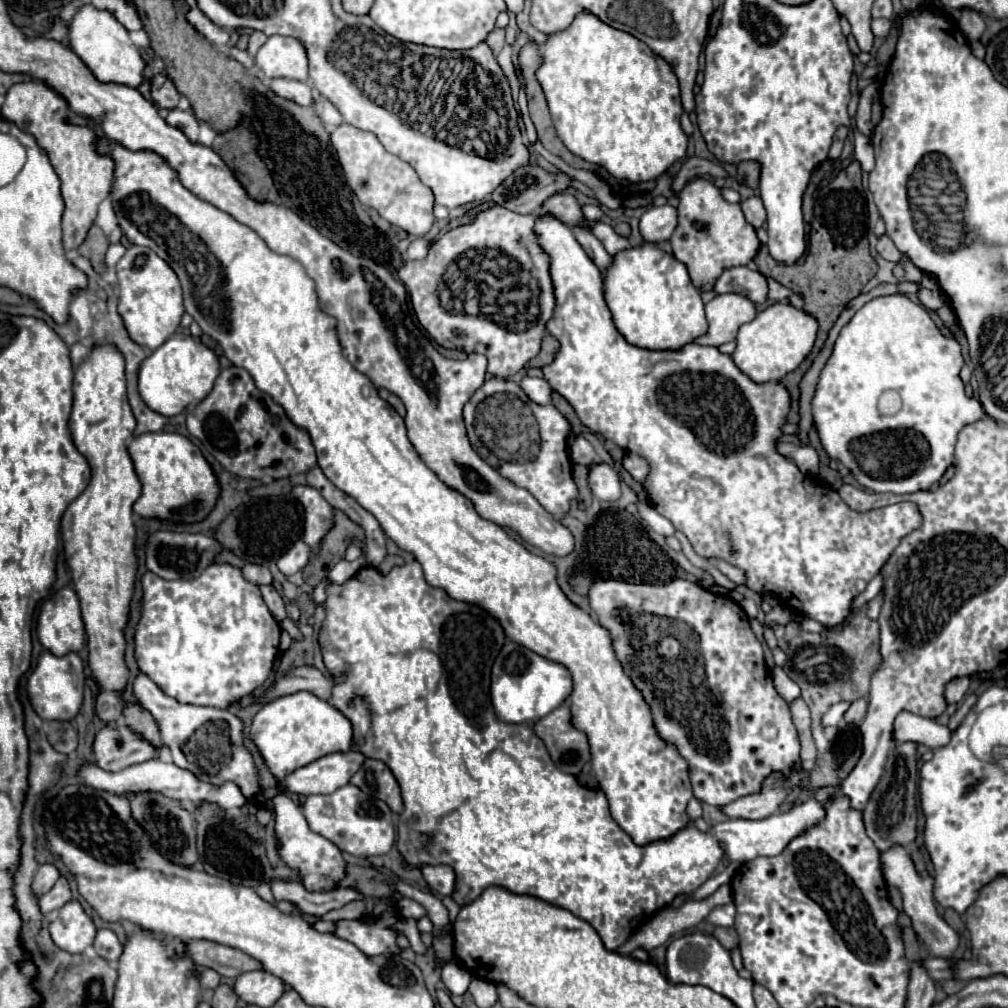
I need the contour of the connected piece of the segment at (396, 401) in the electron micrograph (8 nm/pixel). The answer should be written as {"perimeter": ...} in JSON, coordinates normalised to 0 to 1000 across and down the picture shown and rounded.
{"perimeter":[[[376,386],[376,392],[378,392],[378,396],[382,396],[386,402],[390,402],[390,406],[392,406],[398,414],[402,414],[402,404],[400,404],[400,400],[398,400],[398,396],[396,396],[394,392],[390,392],[390,390],[384,388],[384,386]]]}

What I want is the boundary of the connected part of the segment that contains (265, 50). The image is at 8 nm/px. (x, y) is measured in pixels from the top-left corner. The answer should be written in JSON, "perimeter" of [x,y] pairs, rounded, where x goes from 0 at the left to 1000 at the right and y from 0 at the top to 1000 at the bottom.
{"perimeter":[[[271,35],[265,43],[255,51],[253,64],[261,70],[265,78],[293,78],[305,80],[305,53],[299,41],[293,37]]]}

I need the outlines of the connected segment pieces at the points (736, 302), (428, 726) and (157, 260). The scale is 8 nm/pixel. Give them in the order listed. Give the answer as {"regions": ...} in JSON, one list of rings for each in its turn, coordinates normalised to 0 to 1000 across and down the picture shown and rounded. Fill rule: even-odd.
{"regions":[[[[731,291],[709,293],[699,303],[699,311],[703,318],[703,328],[701,332],[689,336],[689,340],[705,342],[705,344],[713,344],[717,340],[729,338],[733,324],[751,314],[749,301],[745,301],[745,297],[741,297],[739,293],[731,293]]],[[[414,557],[404,559],[396,564],[388,564],[388,568],[384,572],[380,572],[376,566],[372,564],[360,564],[356,566],[352,572],[348,572],[342,580],[334,582],[328,580],[324,584],[324,614],[320,618],[320,624],[316,628],[316,640],[320,646],[320,656],[324,660],[324,664],[328,666],[328,670],[332,672],[332,684],[330,684],[330,691],[328,691],[328,699],[334,701],[350,719],[350,745],[360,747],[362,751],[368,753],[376,753],[380,757],[384,757],[384,761],[388,761],[394,777],[398,779],[398,789],[400,789],[400,797],[402,803],[396,811],[396,820],[400,824],[406,826],[396,826],[396,834],[394,834],[394,842],[400,848],[400,852],[404,856],[410,856],[414,860],[418,858],[447,858],[451,864],[451,884],[449,884],[449,892],[451,896],[455,896],[455,900],[461,900],[463,896],[469,896],[483,880],[493,878],[499,880],[507,886],[513,888],[529,888],[535,890],[547,898],[553,898],[557,902],[566,904],[568,908],[572,908],[574,912],[580,912],[596,930],[600,941],[610,943],[614,938],[618,938],[627,927],[628,920],[634,920],[635,914],[642,912],[641,906],[648,906],[652,900],[656,900],[656,896],[666,896],[666,892],[674,886],[688,886],[689,882],[693,882],[703,868],[707,866],[707,862],[711,860],[711,856],[717,850],[717,842],[713,840],[713,834],[719,836],[719,848],[725,854],[733,854],[733,856],[741,856],[749,850],[769,850],[775,848],[779,844],[779,840],[793,828],[797,828],[799,824],[803,824],[805,820],[809,820],[809,816],[813,816],[813,813],[816,813],[816,809],[820,807],[820,799],[811,795],[811,793],[801,793],[795,799],[789,799],[783,807],[773,807],[773,809],[765,809],[761,813],[753,813],[753,814],[745,814],[745,813],[723,813],[717,816],[711,816],[709,820],[703,822],[703,826],[695,826],[691,824],[688,818],[676,822],[670,830],[662,832],[662,834],[650,834],[644,836],[640,840],[632,840],[624,828],[608,814],[606,807],[604,807],[604,799],[600,789],[596,787],[596,783],[582,783],[578,779],[574,779],[574,775],[568,769],[563,769],[559,765],[555,765],[551,761],[551,757],[547,755],[543,743],[539,745],[539,735],[535,731],[531,731],[527,719],[517,717],[517,719],[507,719],[507,717],[499,717],[495,715],[495,711],[491,709],[491,705],[487,703],[487,691],[485,691],[485,670],[487,670],[487,660],[491,650],[495,648],[495,644],[499,642],[501,628],[497,624],[497,620],[477,602],[473,600],[465,600],[465,598],[457,598],[447,594],[439,584],[432,584],[428,582],[418,566],[418,561]]],[[[126,245],[124,253],[116,261],[118,277],[118,313],[126,324],[126,330],[134,340],[148,344],[160,344],[180,322],[180,313],[184,311],[180,281],[174,269],[148,245]]]]}

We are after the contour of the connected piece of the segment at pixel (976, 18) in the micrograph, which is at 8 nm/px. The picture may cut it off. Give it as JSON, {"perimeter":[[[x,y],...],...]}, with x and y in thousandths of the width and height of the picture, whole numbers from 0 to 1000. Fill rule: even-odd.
{"perimeter":[[[955,9],[955,15],[951,19],[951,27],[953,27],[953,31],[957,33],[957,37],[961,41],[967,41],[967,39],[973,37],[973,33],[977,29],[977,23],[975,23],[975,19],[973,19],[973,15],[969,11]]]}

